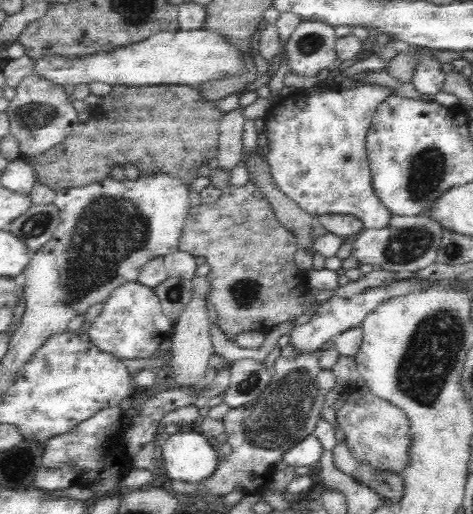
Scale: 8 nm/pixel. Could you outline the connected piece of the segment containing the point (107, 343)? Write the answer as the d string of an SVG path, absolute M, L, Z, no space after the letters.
M130 281L117 287L104 302L100 315L91 322L88 335L90 341L105 353L116 358L150 358L169 335L171 320L163 314L161 303L153 288L138 281Z

